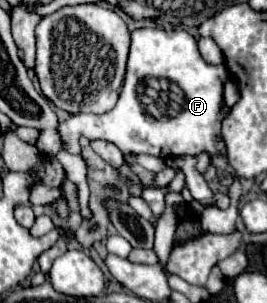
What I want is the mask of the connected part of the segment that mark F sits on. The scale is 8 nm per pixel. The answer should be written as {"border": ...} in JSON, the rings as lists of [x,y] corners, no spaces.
{"border":[[[139,28],[131,32],[131,50],[127,60],[125,82],[119,94],[119,100],[113,110],[105,114],[73,114],[69,120],[63,122],[63,128],[57,126],[61,136],[63,150],[69,154],[79,152],[79,136],[89,140],[101,138],[113,142],[121,152],[137,152],[137,154],[151,154],[157,158],[167,158],[175,154],[199,154],[207,152],[217,156],[215,136],[221,134],[221,122],[225,114],[221,114],[223,104],[223,84],[227,82],[229,74],[223,64],[211,66],[207,64],[197,48],[197,40],[189,36],[185,30],[163,30],[163,28]]]}

